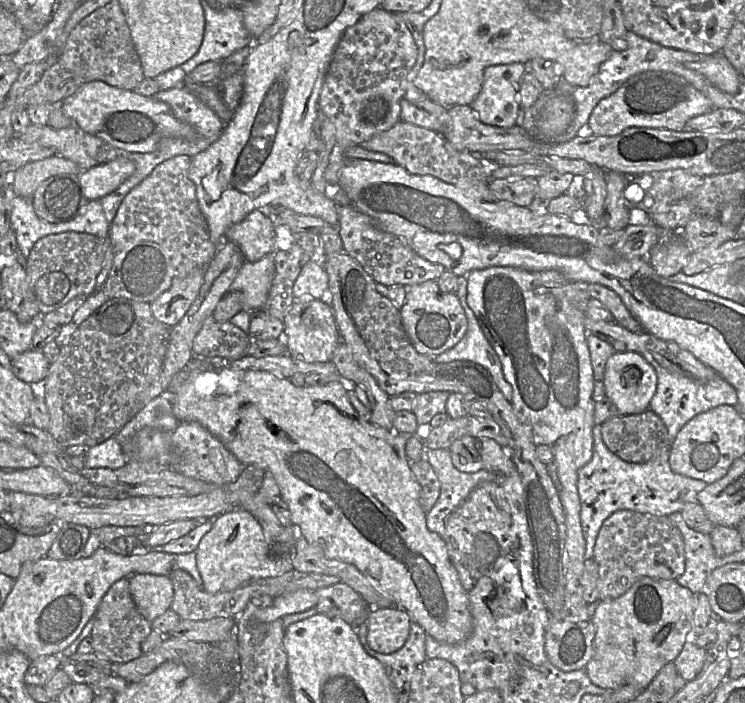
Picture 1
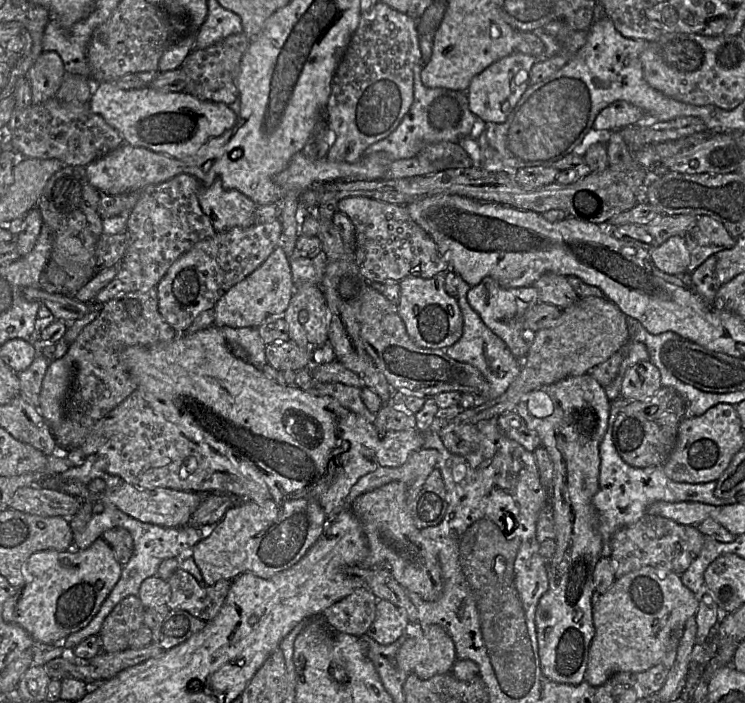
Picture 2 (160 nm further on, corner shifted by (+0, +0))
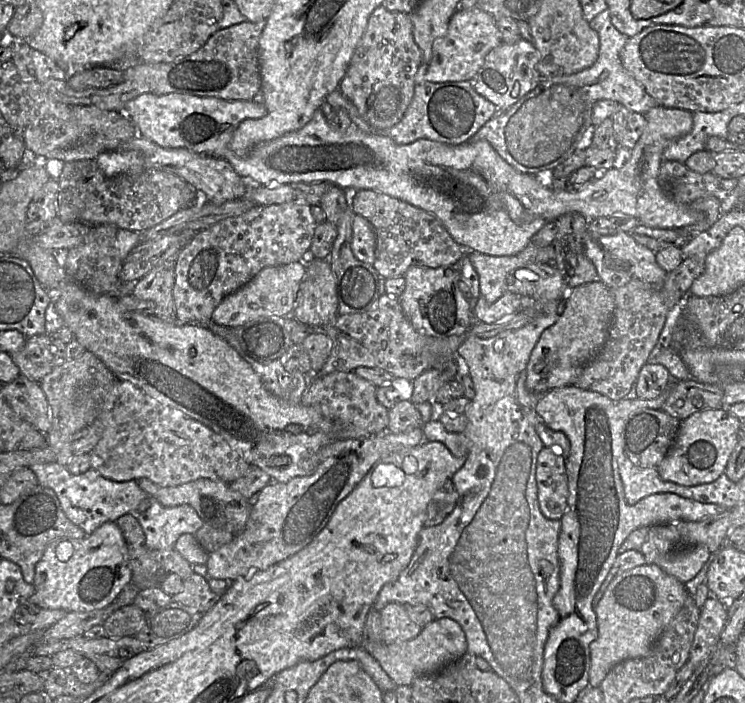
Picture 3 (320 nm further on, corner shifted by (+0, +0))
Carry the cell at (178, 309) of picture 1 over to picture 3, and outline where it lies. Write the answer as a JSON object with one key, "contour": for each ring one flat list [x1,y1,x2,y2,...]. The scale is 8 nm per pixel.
{"contour":[[284,203,256,205,240,216,224,219,196,232,175,260,173,299,177,323,208,325,215,307,262,269,309,262,317,225,312,206]]}

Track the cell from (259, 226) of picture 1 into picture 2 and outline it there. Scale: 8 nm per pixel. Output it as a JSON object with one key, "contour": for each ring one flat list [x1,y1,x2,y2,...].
{"contour":[[220,178,205,188,199,184,198,199,216,232,255,224,257,205,238,190,226,190]]}

